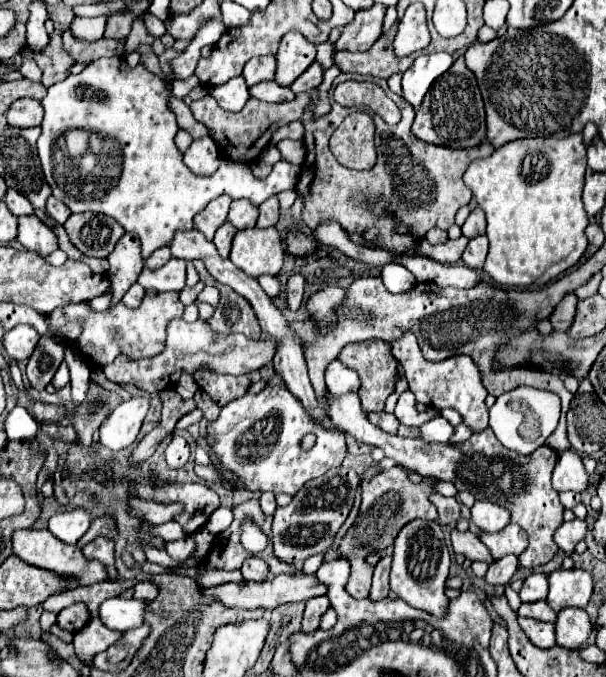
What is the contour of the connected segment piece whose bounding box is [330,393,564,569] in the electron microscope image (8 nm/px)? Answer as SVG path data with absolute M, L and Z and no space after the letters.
M356 393L330 397L330 421L334 427L344 429L356 441L380 447L386 457L394 459L398 465L416 471L420 475L430 475L440 481L450 481L458 491L470 491L478 501L490 501L506 507L510 511L510 521L518 523L528 533L528 547L518 557L522 567L540 567L548 563L558 545L554 543L554 531L564 523L564 505L558 499L558 491L550 485L558 453L548 445L538 447L532 455L520 455L506 449L494 435L490 427L474 433L464 443L426 443L422 437L398 437L382 431L366 419Z

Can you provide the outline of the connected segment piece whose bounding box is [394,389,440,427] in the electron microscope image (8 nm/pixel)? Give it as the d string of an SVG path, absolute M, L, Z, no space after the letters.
M408 389L400 395L394 415L396 415L396 417L400 419L400 423L404 423L404 425L420 427L420 425L428 423L430 419L438 417L438 415L440 415L440 411L438 411L438 409L426 409L424 413L417 411L415 407L415 396Z

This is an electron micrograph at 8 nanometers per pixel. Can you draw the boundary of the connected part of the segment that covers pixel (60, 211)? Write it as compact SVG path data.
M50 197L50 199L48 199L46 211L48 211L50 217L54 217L58 223L64 223L64 221L68 219L68 215L70 215L70 209L68 209L62 201L58 201L56 197Z

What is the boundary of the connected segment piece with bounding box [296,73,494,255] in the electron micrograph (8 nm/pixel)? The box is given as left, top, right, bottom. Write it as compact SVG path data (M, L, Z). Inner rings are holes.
M342 73L334 79L332 89L347 80L374 81L380 83L380 87L388 93L388 97L400 107L402 119L396 125L386 125L382 119L376 121L376 151L378 151L378 161L372 169L368 171L356 171L340 165L336 157L328 149L328 139L336 131L336 127L344 121L346 115L350 115L357 110L356 107L340 107L332 95L330 95L330 113L322 117L314 117L314 107L316 107L316 97L318 91L308 93L310 103L302 115L302 125L306 129L304 133L304 145L306 145L306 161L302 165L300 181L296 185L296 191L304 195L304 211L302 211L302 221L308 225L312 231L318 229L322 221L338 221L342 229L350 235L362 235L364 241L372 243L376 249L384 249L396 255L410 255L414 253L416 245L424 239L426 231L432 227L442 227L450 229L454 225L454 215L460 207L470 203L470 189L462 181L462 173L470 165L470 161L478 157L488 157L492 155L494 147L484 141L478 147L470 149L448 149L440 145L432 145L426 141L420 141L418 137L412 135L410 125L414 121L414 107L408 105L400 95L390 91L386 79L373 77L371 75L360 75L355 73ZM376 203L384 203L386 211L382 217L376 217L372 213ZM382 225L388 227L384 237L378 237ZM396 225L408 227L408 231L398 233Z

